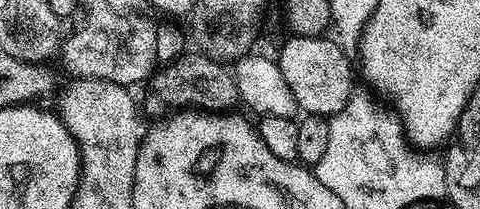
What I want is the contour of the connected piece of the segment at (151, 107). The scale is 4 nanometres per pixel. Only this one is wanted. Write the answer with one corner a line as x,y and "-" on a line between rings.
184,52
172,62
168,62
161,67
158,67
153,74
150,75
145,88
145,106
143,102
143,110
151,115
151,118
159,118
164,115
166,110
181,110
184,108
199,109
208,113
222,113
232,109
238,103
237,82
234,80
232,73
213,58
207,57
200,52

